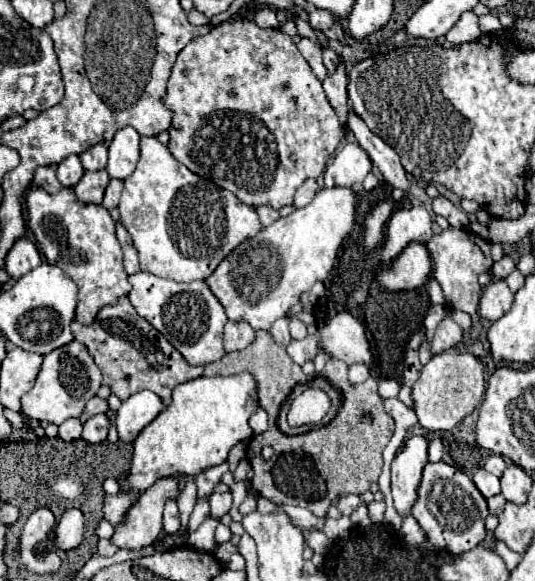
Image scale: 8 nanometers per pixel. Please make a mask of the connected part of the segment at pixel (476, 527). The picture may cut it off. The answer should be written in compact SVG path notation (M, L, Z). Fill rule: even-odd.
M428 462L424 466L424 476L418 486L418 498L412 506L412 516L438 548L444 548L452 554L462 554L484 540L484 520L488 516L488 508L474 482L460 468L444 462Z

